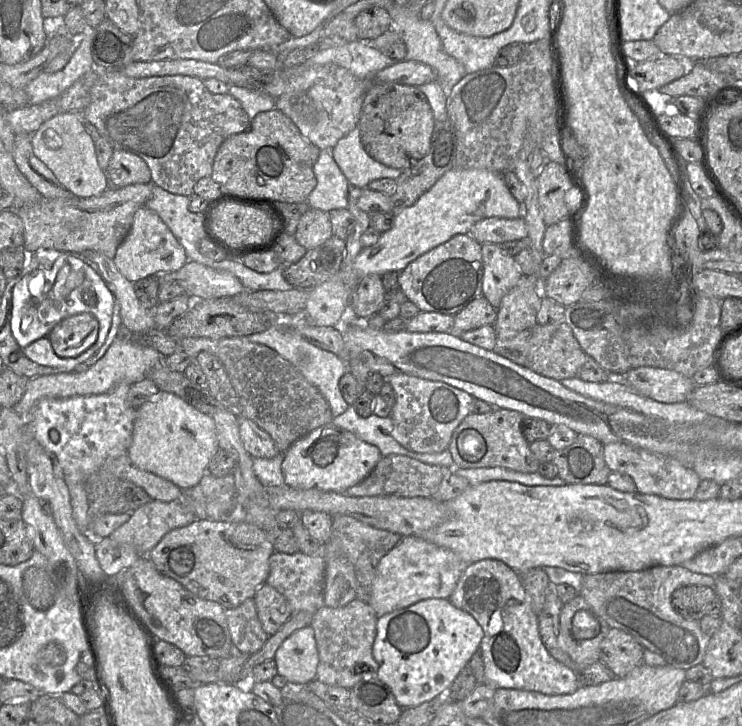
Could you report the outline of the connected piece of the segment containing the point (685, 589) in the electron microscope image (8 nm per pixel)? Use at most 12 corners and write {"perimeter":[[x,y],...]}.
{"perimeter":[[681,586],[671,596],[687,620],[721,616],[714,586]]}

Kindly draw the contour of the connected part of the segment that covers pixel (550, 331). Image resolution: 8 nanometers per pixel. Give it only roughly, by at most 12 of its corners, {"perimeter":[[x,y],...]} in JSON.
{"perimeter":[[562,323],[531,329],[525,367],[557,381],[588,355]]}

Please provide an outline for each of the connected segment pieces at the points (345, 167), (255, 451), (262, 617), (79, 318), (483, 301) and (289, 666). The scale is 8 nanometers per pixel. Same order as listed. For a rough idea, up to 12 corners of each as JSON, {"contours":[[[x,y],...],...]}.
{"contours":[[[358,126],[341,138],[332,155],[352,187],[402,170],[374,160]],[[238,417],[243,446],[253,458],[279,453],[270,435]],[[267,583],[253,599],[269,636],[292,614],[285,597]],[[90,313],[59,322],[48,338],[62,358],[77,357],[97,340]],[[485,297],[470,302],[453,317],[449,334],[459,337],[493,326],[497,309]],[[312,627],[292,633],[273,660],[290,683],[316,679],[319,654]]]}

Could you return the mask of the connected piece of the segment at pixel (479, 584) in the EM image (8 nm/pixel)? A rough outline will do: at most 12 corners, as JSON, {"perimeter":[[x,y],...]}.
{"perimeter":[[465,565],[449,601],[483,630],[494,689],[571,694],[519,573]]}

